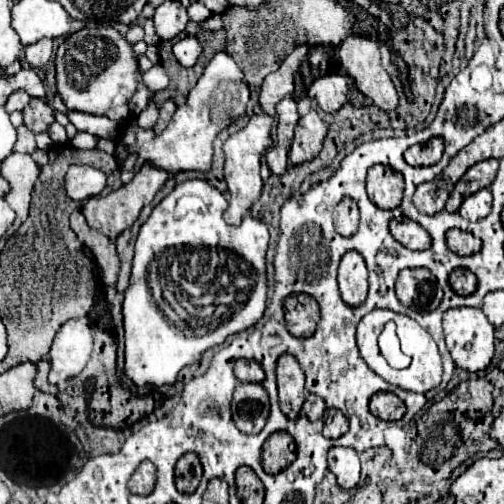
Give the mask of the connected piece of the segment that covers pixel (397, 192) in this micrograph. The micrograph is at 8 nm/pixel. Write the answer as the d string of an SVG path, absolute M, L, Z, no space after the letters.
M374 165L368 171L366 179L366 191L370 201L380 207L380 209L396 209L402 201L402 175L398 171L384 167L384 165Z

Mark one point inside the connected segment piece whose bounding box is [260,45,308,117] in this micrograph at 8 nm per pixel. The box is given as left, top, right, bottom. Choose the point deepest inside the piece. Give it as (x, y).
(280, 84)

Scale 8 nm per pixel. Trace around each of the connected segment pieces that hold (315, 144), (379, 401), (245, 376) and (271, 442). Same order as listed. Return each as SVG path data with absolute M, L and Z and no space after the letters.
M314 109L308 115L300 117L296 125L296 135L288 153L290 163L302 165L306 161L316 159L326 139L326 133L328 133L328 125L320 119L320 115Z
M378 393L370 401L370 411L382 421L400 421L406 413L406 405L394 393Z
M238 359L238 363L234 365L234 373L242 383L262 383L266 377L262 365L254 359Z
M276 431L266 439L262 447L262 465L266 473L276 475L284 467L288 467L294 459L296 459L296 445L286 431Z

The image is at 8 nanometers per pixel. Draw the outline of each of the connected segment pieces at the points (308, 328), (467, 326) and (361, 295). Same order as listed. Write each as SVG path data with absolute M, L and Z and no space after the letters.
M294 293L284 301L286 325L294 337L310 337L320 321L320 309L314 297L306 293Z
M458 307L446 311L442 325L444 325L448 351L458 367L476 373L476 371L484 371L490 365L494 357L494 327L488 323L486 315L478 307Z
M348 251L338 267L338 285L340 295L346 305L360 307L368 295L368 271L362 255Z

